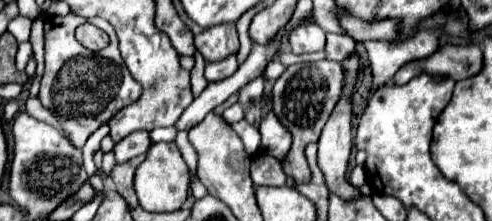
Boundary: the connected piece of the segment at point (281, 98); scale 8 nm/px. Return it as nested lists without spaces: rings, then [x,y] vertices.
[[[318,60],[318,62],[302,62],[288,66],[286,72],[276,80],[272,90],[272,110],[276,112],[278,120],[292,132],[294,144],[288,152],[288,158],[282,162],[284,172],[292,176],[296,182],[310,180],[310,170],[306,164],[304,148],[310,142],[318,142],[324,124],[328,122],[334,106],[342,96],[342,82],[344,82],[344,68],[338,62]]]

